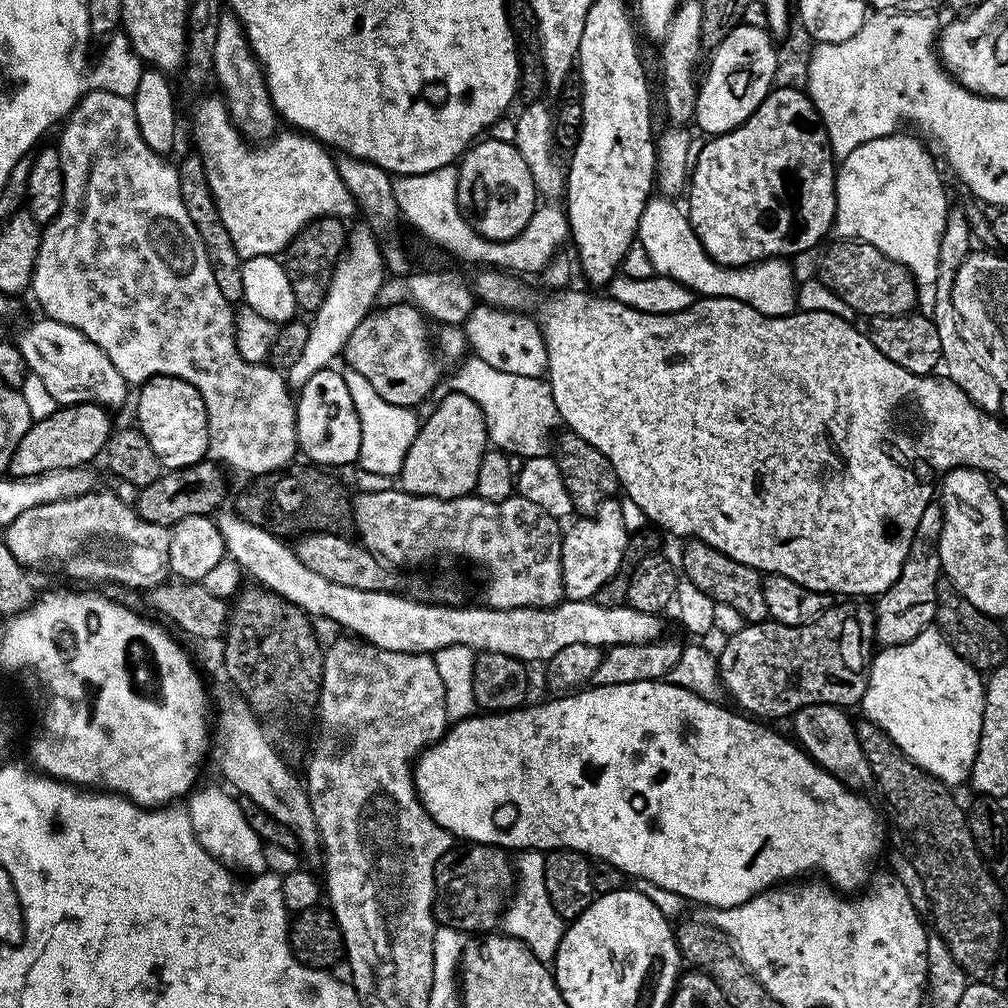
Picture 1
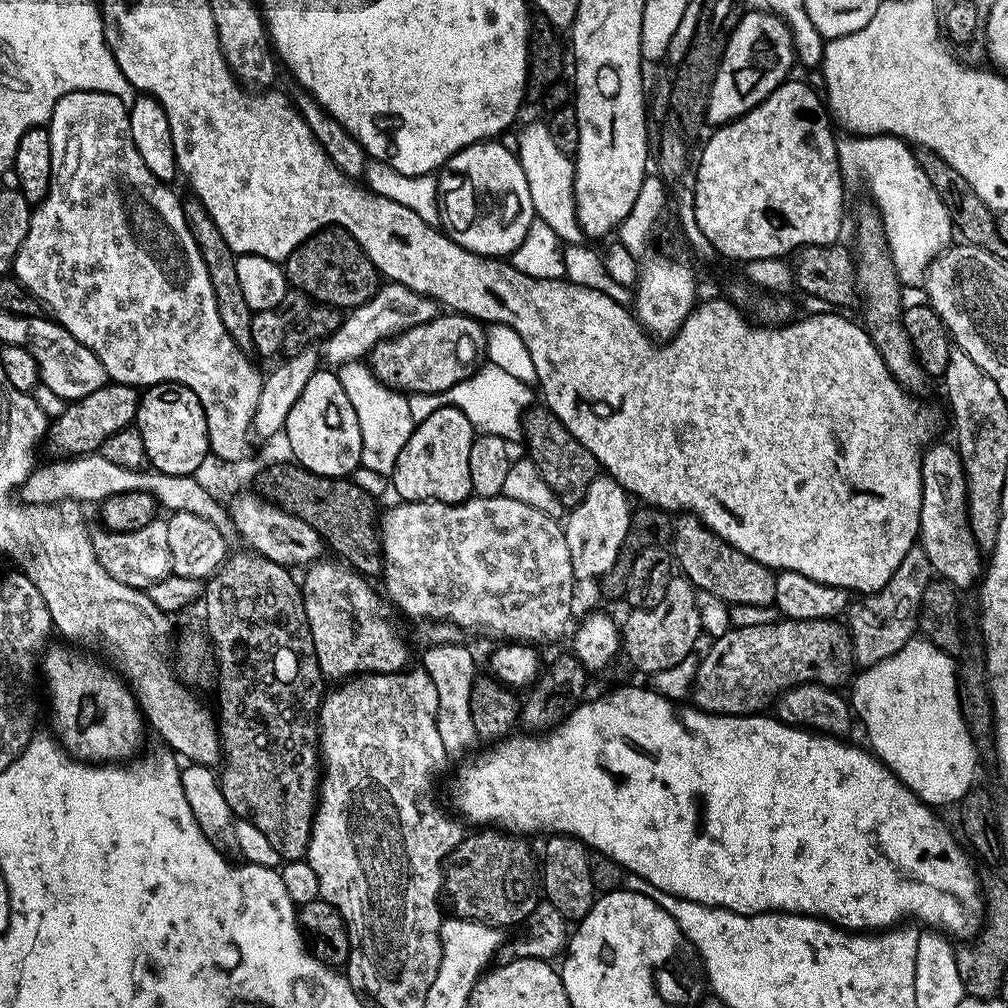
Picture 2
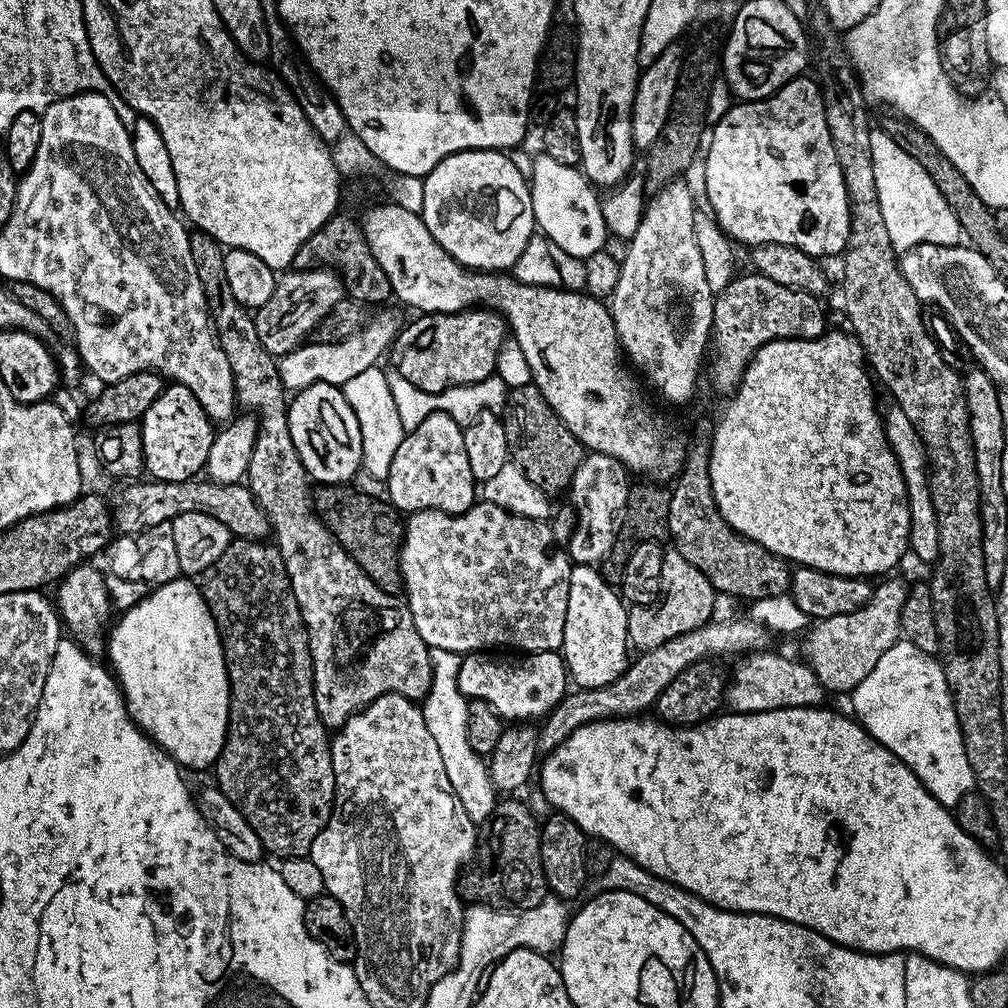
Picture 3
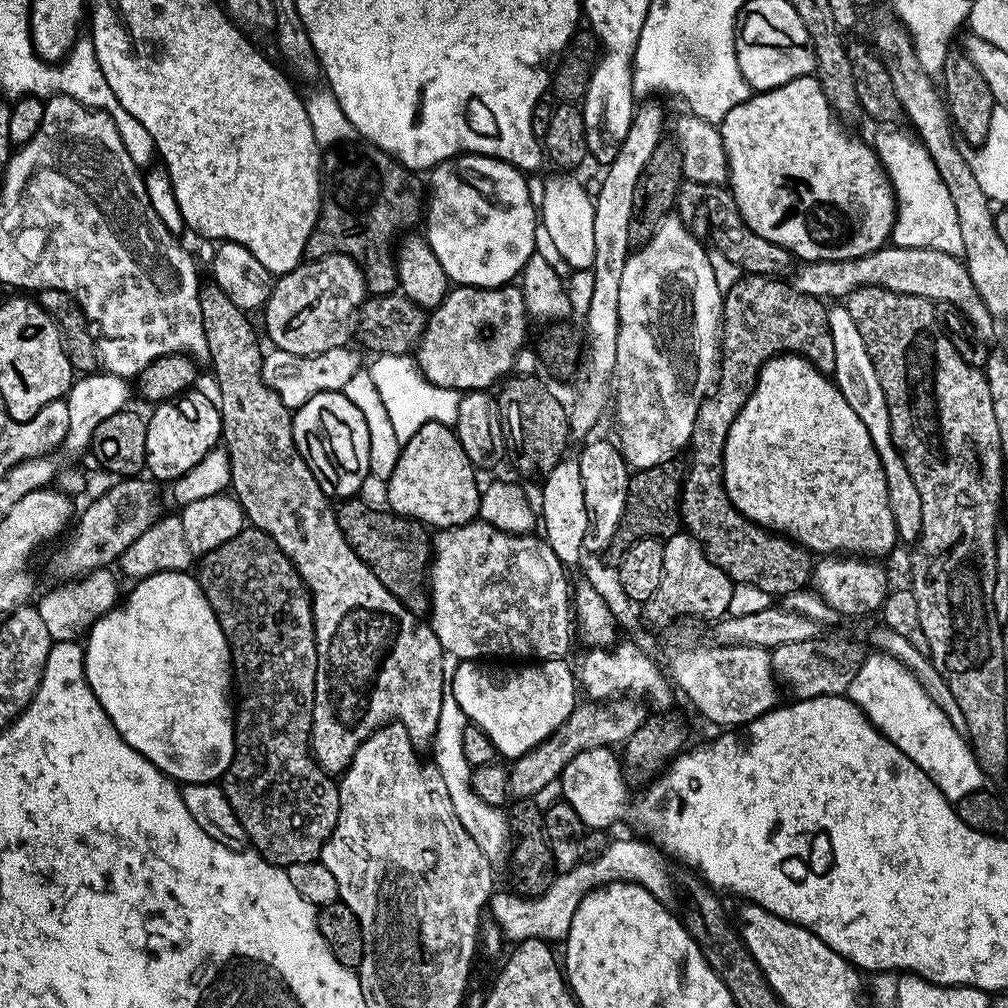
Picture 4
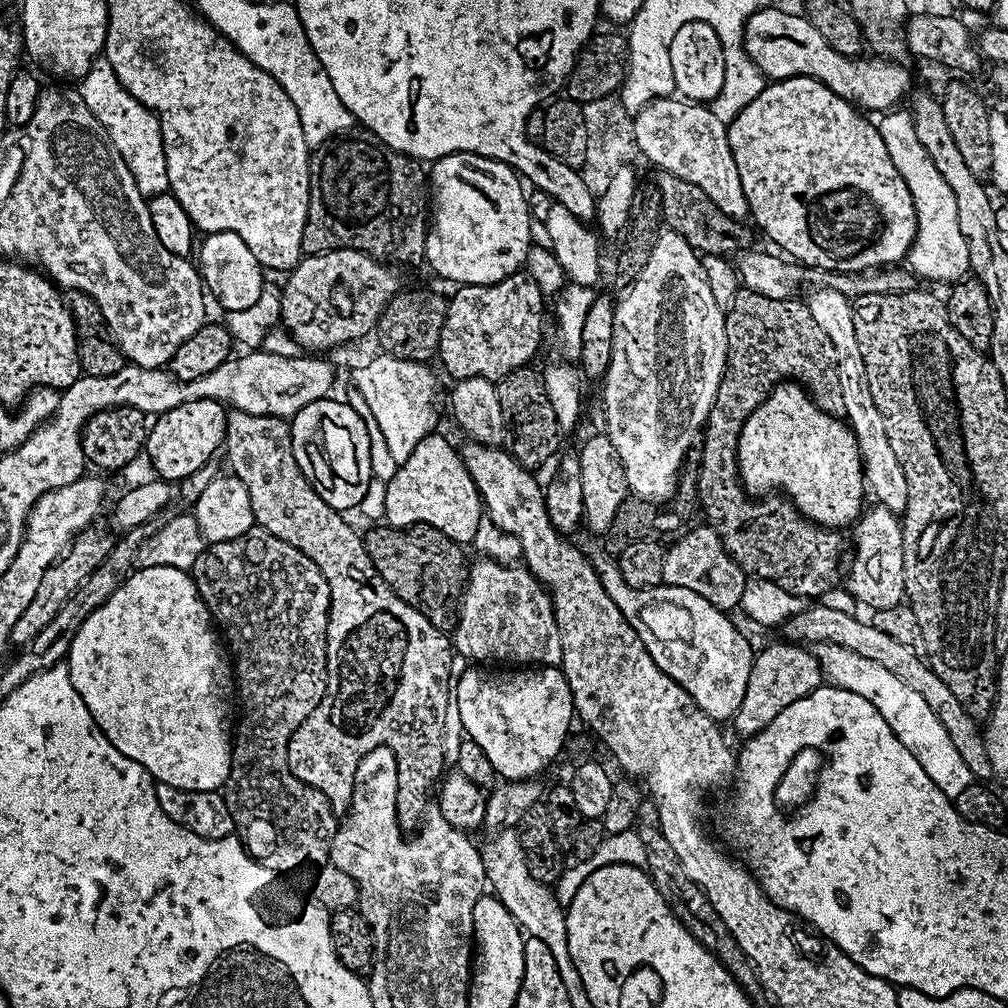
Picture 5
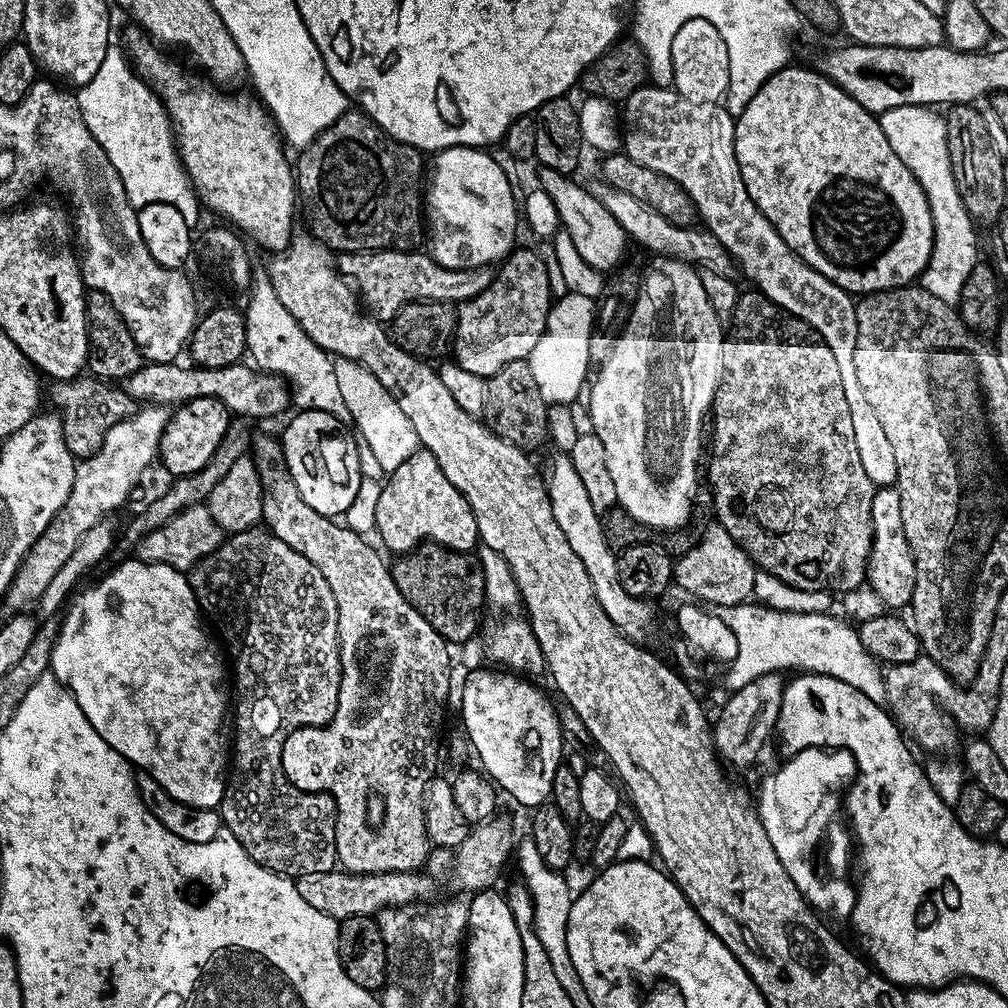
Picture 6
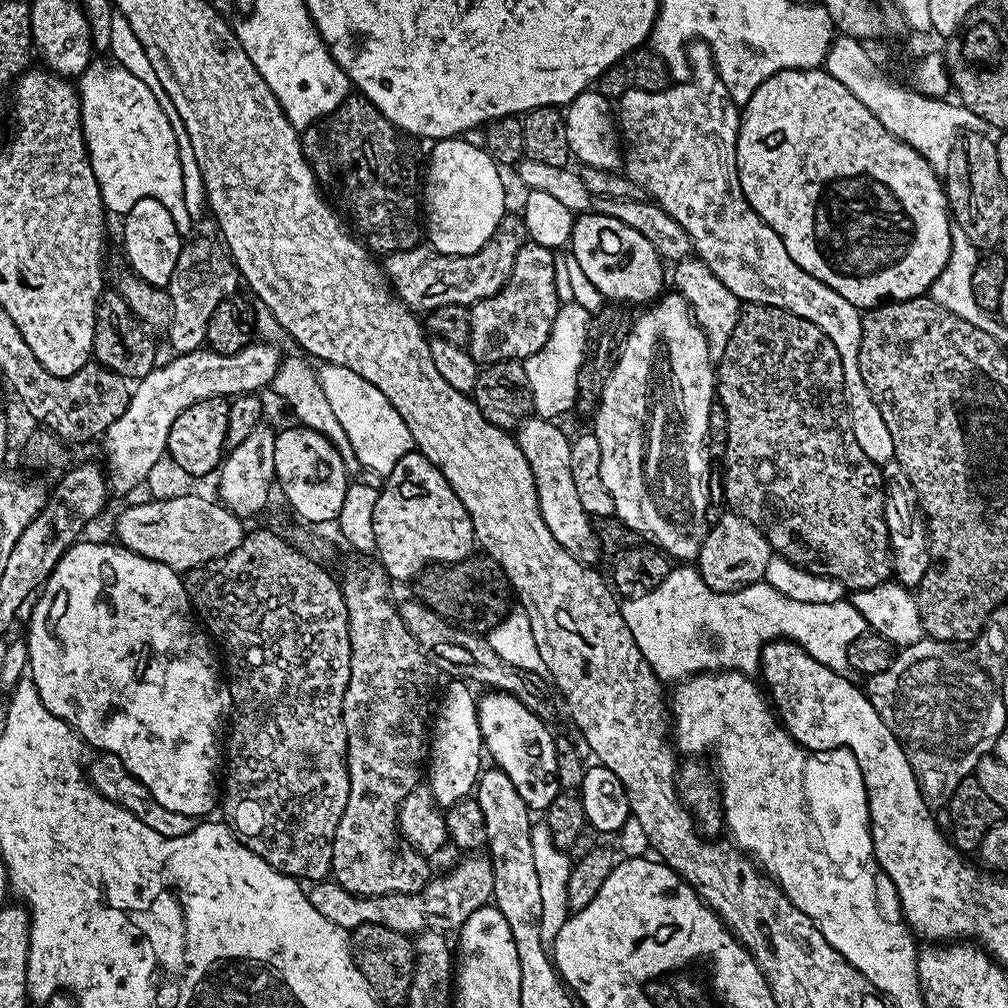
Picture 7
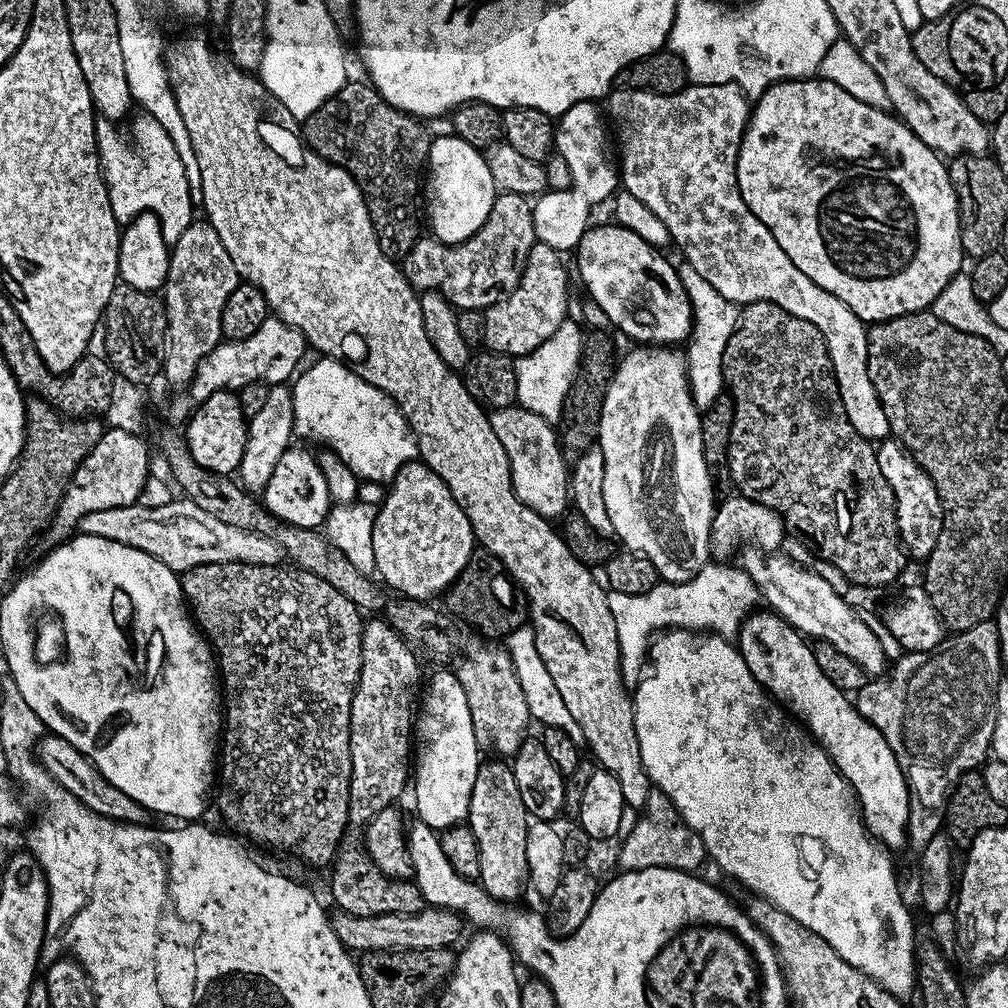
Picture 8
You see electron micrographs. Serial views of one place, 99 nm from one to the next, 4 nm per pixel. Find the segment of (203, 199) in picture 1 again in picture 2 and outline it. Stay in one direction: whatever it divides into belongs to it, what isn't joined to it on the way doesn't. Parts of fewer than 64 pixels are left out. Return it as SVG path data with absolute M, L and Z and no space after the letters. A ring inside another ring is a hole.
M195 198L183 201L186 226L190 226L190 234L202 254L202 262L206 262L206 274L210 274L210 286L214 286L214 302L218 302L218 318L222 318L222 326L234 338L234 342L242 349L252 348L252 335L250 334L250 322L252 321L252 308L246 306L246 294L242 294L242 286L238 283L236 273L237 253L226 246L226 238L222 238L222 230L214 226L214 218L202 206L202 202Z

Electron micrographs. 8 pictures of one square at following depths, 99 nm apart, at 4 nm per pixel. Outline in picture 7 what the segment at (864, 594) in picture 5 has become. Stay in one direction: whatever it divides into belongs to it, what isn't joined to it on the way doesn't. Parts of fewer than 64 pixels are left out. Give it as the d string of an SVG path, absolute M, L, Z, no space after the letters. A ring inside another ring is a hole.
M898 463L883 465L884 473L884 517L888 531L888 546L892 549L892 570L895 583L903 584L909 590L919 589L926 570L931 566L928 549L928 525L922 515L916 492L912 489L906 470Z

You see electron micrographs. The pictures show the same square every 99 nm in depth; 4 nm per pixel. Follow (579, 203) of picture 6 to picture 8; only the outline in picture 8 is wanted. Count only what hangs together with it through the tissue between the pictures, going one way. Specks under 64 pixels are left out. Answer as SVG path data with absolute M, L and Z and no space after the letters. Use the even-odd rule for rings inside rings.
M615 222L589 227L584 237L574 249L576 268L580 271L580 280L589 292L591 303L602 306L609 325L617 328L624 336L636 340L640 346L680 346L692 334L692 307L690 298L680 281L677 265L664 257L663 251L646 243L634 230L624 228Z

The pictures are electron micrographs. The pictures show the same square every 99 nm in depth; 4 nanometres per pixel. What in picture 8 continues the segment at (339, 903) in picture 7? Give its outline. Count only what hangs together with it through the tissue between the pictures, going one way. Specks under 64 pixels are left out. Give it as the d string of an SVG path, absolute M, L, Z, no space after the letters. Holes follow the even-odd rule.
M426 906L414 914L378 914L355 916L349 912L333 911L330 923L344 947L356 954L366 952L429 952L431 948L452 948L460 931L466 928L459 912L448 908Z

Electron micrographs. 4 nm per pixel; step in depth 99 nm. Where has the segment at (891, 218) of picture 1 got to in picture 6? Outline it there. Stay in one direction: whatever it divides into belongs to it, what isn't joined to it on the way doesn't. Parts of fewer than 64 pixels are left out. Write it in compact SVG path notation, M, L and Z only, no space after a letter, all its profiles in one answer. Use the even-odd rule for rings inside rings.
M907 104L879 113L878 119L882 134L886 134L886 142L890 142L894 154L898 154L902 162L906 162L910 174L918 178L918 186L922 186L930 206L934 238L932 257L924 270L922 287L934 294L934 298L942 298L942 302L955 305L962 294L962 286L966 286L966 277L978 262L976 232L972 229L974 221L962 202L954 178L944 125L945 117L936 112L939 111L922 104Z

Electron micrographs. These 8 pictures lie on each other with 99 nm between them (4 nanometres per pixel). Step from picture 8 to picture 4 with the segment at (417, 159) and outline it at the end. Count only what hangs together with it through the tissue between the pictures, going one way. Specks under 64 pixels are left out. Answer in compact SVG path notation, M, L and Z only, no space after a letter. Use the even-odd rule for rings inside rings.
M345 142L335 148L327 149L327 151L323 153L320 166L320 213L316 219L314 230L310 234L310 238L304 247L305 257L307 257L308 260L317 260L318 258L329 256L330 254L342 254L343 256L348 256L362 270L364 281L366 282L366 286L371 295L378 296L395 293L400 287L400 279L398 278L398 270L396 269L398 252L394 245L397 243L398 237L401 235L400 228L410 227L419 216L421 219L422 209L426 204L425 185L423 188L423 186L420 185L419 178L416 176L419 175L417 175L413 169L407 168L405 164L401 164L396 157L390 155L388 152L383 152L380 148L375 148L375 146L367 142Z

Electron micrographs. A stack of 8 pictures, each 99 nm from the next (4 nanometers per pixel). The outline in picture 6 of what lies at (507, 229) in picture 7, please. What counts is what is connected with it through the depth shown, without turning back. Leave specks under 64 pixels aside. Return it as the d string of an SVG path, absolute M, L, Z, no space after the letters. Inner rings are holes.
M424 250L349 252L339 257L338 267L345 277L356 276L355 283L363 307L381 322L391 322L404 306L416 301L448 300L459 306L465 300L482 294L482 290L486 290L486 286L490 286L494 279L491 267L447 268Z

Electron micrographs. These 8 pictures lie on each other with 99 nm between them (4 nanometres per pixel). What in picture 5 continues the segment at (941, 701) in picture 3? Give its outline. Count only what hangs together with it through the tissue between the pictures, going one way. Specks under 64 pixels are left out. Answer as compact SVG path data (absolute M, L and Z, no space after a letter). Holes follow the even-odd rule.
M821 644L815 649L816 658L820 662L823 675L829 685L850 690L854 694L862 694L866 702L870 702L886 718L886 726L894 730L898 742L918 758L922 770L930 774L934 786L942 790L949 798L955 798L974 782L966 762L962 762L958 750L954 750L954 742L950 742L950 734L946 734L946 726L938 722L938 714L926 706L926 698L918 694L918 690L910 690L902 678L894 678L890 670L878 666L878 662L870 662L870 658L862 658L862 654L854 654L854 650L846 650L842 646Z

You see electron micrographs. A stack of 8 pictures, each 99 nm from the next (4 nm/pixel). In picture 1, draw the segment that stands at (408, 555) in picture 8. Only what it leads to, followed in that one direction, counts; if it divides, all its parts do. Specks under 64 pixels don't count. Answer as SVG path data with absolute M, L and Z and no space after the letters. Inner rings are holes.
M448 392L442 396L428 421L417 427L414 442L410 442L410 450L406 450L398 484L403 491L415 496L453 500L475 493L478 465L489 451L490 443L478 402L464 393Z

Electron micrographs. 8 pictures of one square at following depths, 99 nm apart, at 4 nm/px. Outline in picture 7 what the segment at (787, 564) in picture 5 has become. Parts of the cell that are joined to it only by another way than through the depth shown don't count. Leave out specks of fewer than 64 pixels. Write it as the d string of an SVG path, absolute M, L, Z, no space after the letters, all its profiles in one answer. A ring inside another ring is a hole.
M745 303L740 309L738 326L734 326L734 334L730 334L730 342L726 342L726 350L719 356L714 371L716 396L719 404L726 410L728 419L728 440L722 446L722 452L724 452L723 503L728 504L727 507L736 515L746 518L746 522L758 526L758 530L762 530L762 534L770 542L775 555L784 556L790 562L794 562L794 566L810 574L834 578L842 582L848 590L869 588L885 583L893 575L893 570L892 549L888 546L888 531L884 517L884 473L881 465L870 462L870 458L862 454L862 446L858 446L858 438L854 438L852 419L848 413L848 400L844 396L842 358L834 342L830 342L828 335L817 324L798 314L769 304Z

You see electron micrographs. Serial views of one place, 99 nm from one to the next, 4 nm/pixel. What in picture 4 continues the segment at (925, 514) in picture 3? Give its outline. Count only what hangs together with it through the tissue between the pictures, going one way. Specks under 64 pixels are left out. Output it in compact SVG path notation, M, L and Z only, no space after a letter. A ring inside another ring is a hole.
M846 306L829 307L828 325L830 338L834 338L834 358L836 359L834 383L846 398L846 402L850 402L854 414L862 418L866 430L870 430L870 438L878 450L878 458L886 474L886 490L890 494L890 510L894 510L897 537L903 543L905 540L908 546L915 545L922 530L922 498L918 494L918 486L914 486L914 478L906 470L906 462L900 456L900 449L892 440L890 414L886 406L886 394L882 394L882 382L878 382L874 362L866 350L866 342L862 342L862 334L858 334L858 326L854 318L850 318L850 310Z

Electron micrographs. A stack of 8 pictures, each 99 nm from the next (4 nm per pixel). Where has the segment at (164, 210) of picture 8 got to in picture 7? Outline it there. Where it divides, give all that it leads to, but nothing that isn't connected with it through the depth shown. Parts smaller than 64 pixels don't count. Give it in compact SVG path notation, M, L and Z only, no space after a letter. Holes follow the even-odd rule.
M92 62L78 77L80 121L84 127L84 141L88 147L88 160L92 163L94 178L100 187L105 209L109 213L125 214L142 199L157 199L173 215L178 230L182 234L187 233L187 228L194 224L194 217L186 210L182 162L178 154L176 137L177 125L169 109L162 103L161 97L152 92L150 86L142 82L142 78L134 78L130 70L121 68L115 62L107 63Z

